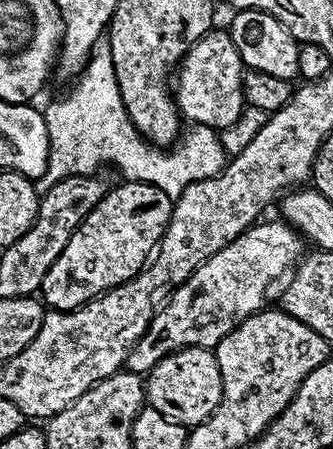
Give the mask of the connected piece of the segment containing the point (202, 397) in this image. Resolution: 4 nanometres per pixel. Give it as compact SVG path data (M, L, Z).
M202 347L175 349L147 373L144 392L150 408L162 411L166 419L189 427L202 424L222 399L222 371L215 352Z

